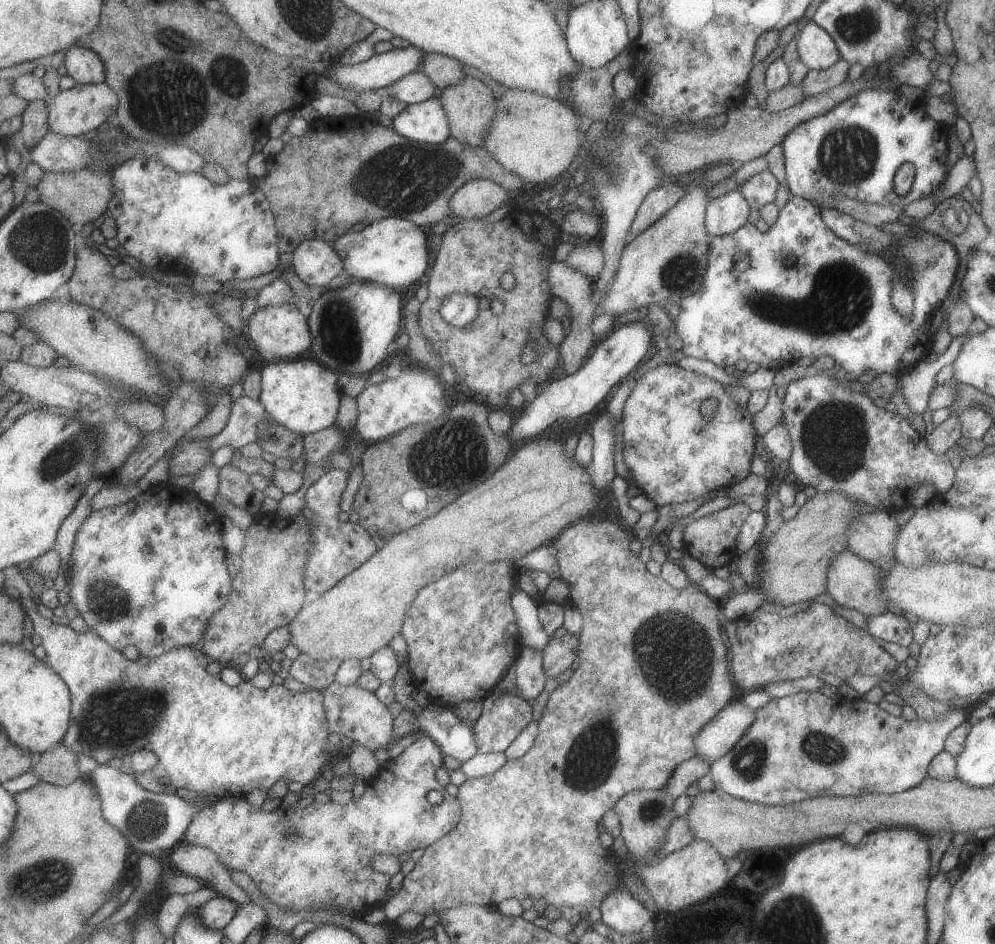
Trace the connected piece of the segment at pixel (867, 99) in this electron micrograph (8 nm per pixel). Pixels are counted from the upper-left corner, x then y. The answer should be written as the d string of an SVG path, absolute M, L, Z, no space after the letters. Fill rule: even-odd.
M861 90L855 96L849 96L847 100L835 104L829 112L809 118L791 128L791 132L787 132L787 136L780 143L787 188L793 196L815 203L820 210L832 207L839 197L862 203L904 207L911 201L931 195L945 180L948 172L947 152L940 143L942 128L942 124L929 118L920 101L909 102L897 90ZM905 162L914 166L915 177L908 193L899 196L893 191L893 177L899 166Z

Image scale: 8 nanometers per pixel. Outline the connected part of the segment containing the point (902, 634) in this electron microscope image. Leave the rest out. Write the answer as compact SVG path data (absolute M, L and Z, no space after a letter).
M887 611L882 615L865 617L867 626L865 630L872 636L881 638L888 642L895 642L899 646L908 647L911 644L911 627L913 624L908 622L903 614L895 614Z

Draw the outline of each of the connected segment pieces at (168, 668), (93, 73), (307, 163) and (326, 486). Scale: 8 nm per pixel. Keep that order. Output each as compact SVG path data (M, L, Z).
M21 572L10 575L4 586L12 586L19 591L19 600L47 653L46 664L69 685L72 717L62 743L77 755L87 755L99 764L107 765L113 758L123 759L147 748L159 754L161 766L168 772L173 786L210 793L221 799L245 799L255 788L267 791L279 780L312 786L319 776L326 775L323 771L325 764L335 759L333 754L336 750L329 744L332 730L324 703L324 691L307 688L298 692L283 686L283 683L260 689L249 679L229 686L220 677L209 674L207 666L211 659L200 646L186 645L159 657L140 656L134 661L129 660L95 632L77 632L69 624L57 625L43 618L31 598L31 586Z
M74 45L65 51L64 67L78 83L99 84L107 80L101 55L86 46Z
M366 115L360 117L334 118L320 116L311 124L312 130L307 133L305 137L292 137L290 142L284 145L283 150L277 155L277 158L271 158L269 168L267 168L267 174L262 178L254 180L255 185L262 190L265 193L265 196L271 201L274 212L276 213L277 228L281 236L278 245L282 255L286 252L295 252L298 245L309 239L319 239L333 245L335 240L345 235L345 232L349 232L351 226L357 226L357 224L361 224L361 222L369 222L369 224L371 224L389 217L401 217L412 220L415 224L425 228L427 224L435 224L435 222L443 220L445 216L451 216L453 212L450 200L453 198L453 195L455 195L465 184L468 184L470 181L477 178L492 179L496 184L503 186L503 188L510 191L514 196L522 195L523 190L530 187L529 183L523 180L521 176L509 172L503 165L494 161L494 158L491 158L491 154L487 152L487 148L481 146L468 146L453 136L450 137L448 142L442 144L431 145L421 143L405 138L405 136L400 135L393 127L387 128L387 126L383 126L383 124L371 121Z
M333 469L318 480L306 494L306 507L315 513L315 517L309 519L312 524L312 550L308 568L304 573L304 582L308 591L320 596L337 587L337 584L373 559L380 550L371 532L363 524L341 522L337 518L341 512L341 500L343 492L347 490L349 476L350 469Z

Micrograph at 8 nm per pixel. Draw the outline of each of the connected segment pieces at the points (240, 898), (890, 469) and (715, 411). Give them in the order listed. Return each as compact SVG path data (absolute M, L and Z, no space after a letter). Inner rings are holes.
M183 840L179 846L173 848L170 860L181 872L208 882L208 886L213 888L217 895L232 898L239 905L253 902L251 896L239 884L235 884L235 880L229 874L230 870L210 848L192 845Z
M815 373L786 384L782 398L783 418L791 439L791 452L784 469L791 469L797 480L805 487L812 486L817 493L837 491L865 502L880 511L898 512L911 506L911 496L919 484L931 484L938 496L949 491L953 485L954 470L946 454L935 454L925 445L923 438L902 414L877 408L872 400L861 393L845 390L836 380L825 374Z
M677 364L659 365L653 370L645 372L641 378L639 378L633 386L631 393L625 400L622 408L622 417L620 418L620 427L622 428L622 457L624 458L628 475L630 476L629 482L637 486L640 492L647 495L649 500L652 500L657 507L665 504L681 504L681 502L687 502L688 500L695 500L703 494L707 494L717 489L728 489L737 481L743 480L749 472L749 462L753 454L753 442L757 436L756 430L752 425L752 414L745 407L739 406L735 402L725 387L718 381L704 374L699 374L694 371L685 370L679 367Z

